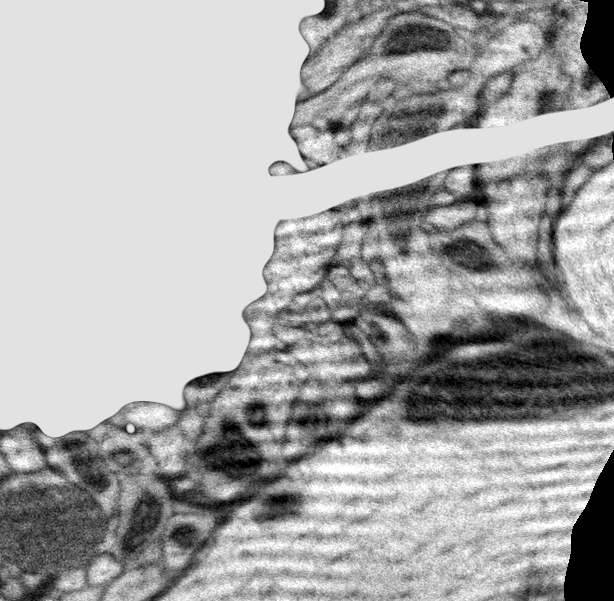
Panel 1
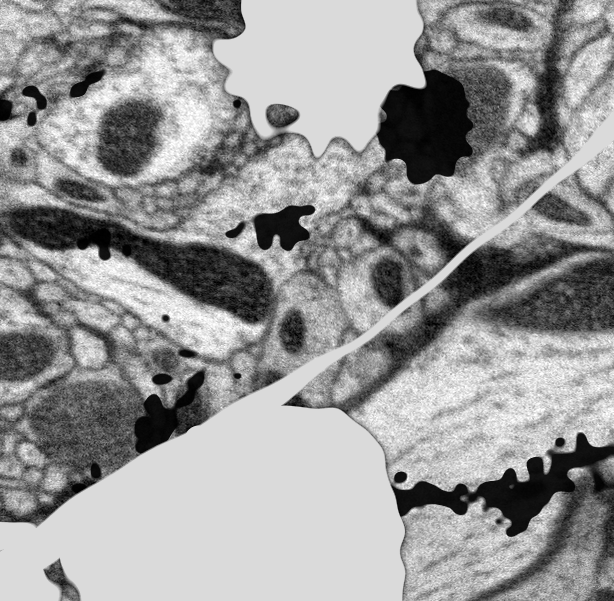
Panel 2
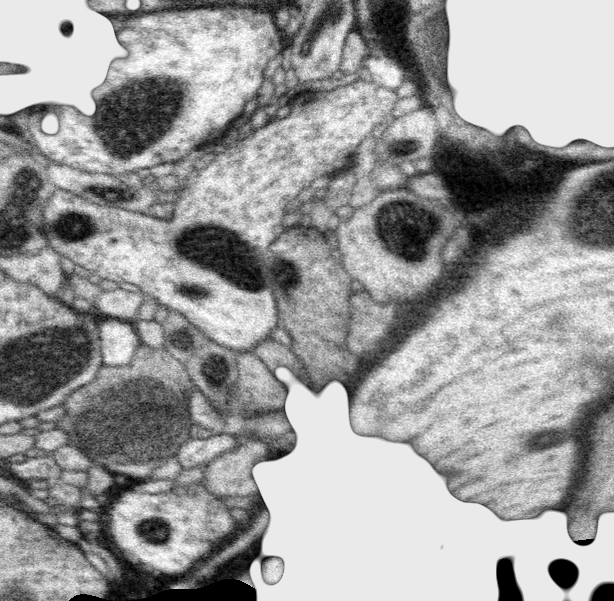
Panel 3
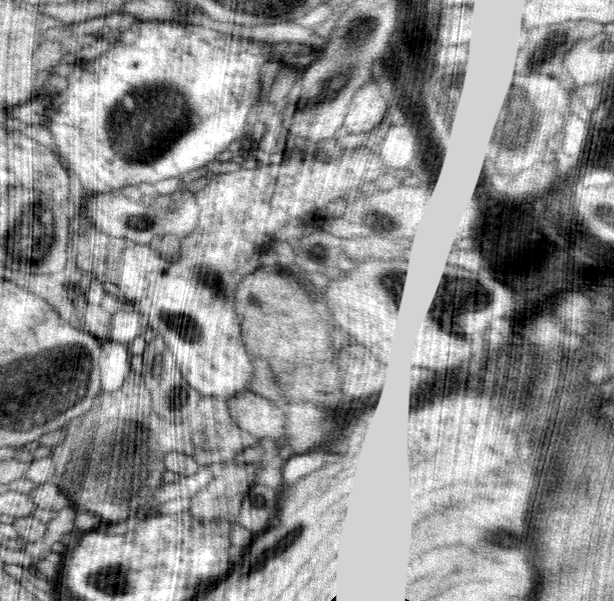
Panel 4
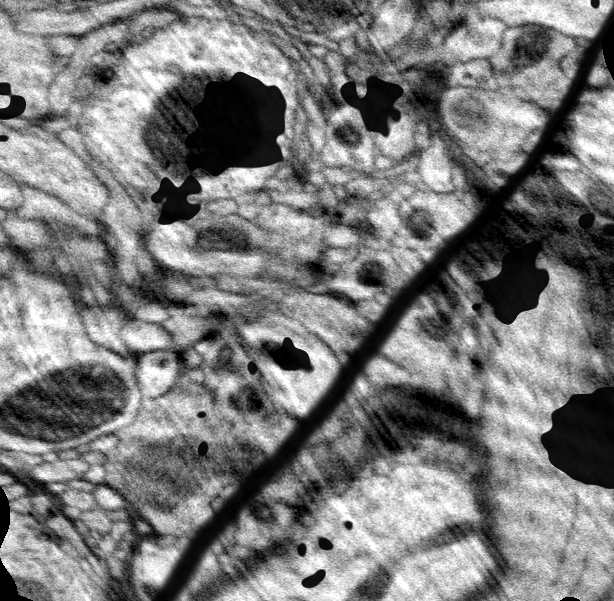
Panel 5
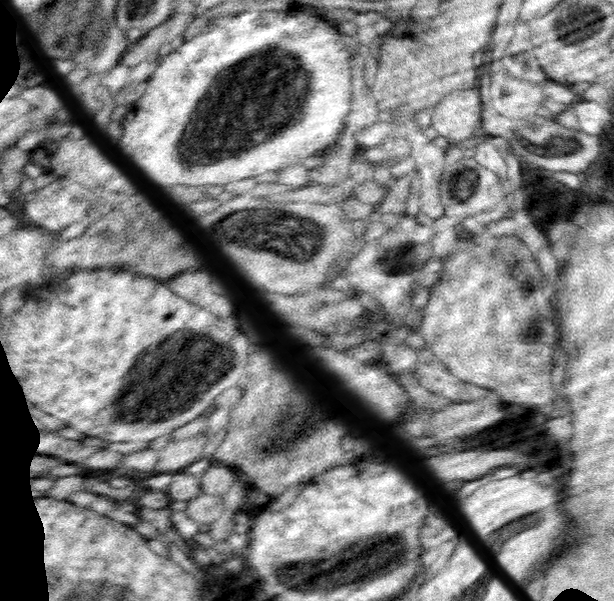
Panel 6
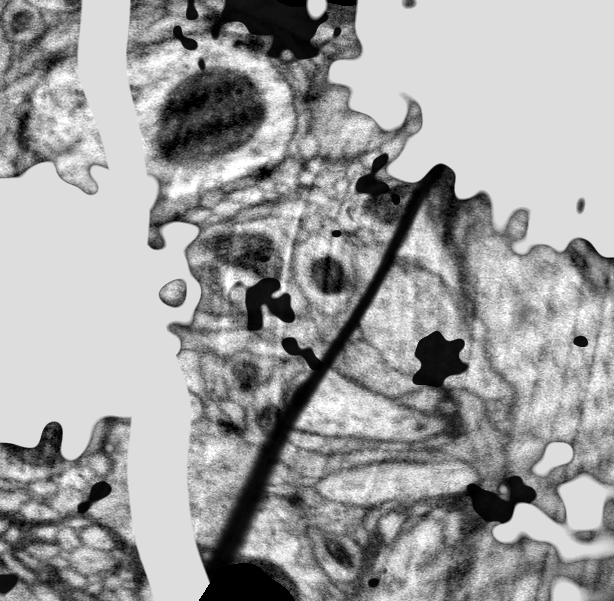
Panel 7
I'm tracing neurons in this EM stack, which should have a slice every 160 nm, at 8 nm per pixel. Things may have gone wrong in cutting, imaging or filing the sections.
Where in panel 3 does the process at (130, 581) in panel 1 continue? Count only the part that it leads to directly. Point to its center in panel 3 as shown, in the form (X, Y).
(243, 473)

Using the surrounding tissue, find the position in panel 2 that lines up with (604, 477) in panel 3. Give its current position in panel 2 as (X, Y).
(567, 547)

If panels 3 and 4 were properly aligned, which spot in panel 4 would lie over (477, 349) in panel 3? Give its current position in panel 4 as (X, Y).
(487, 405)

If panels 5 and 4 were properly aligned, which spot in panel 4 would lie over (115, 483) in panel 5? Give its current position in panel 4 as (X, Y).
(74, 484)

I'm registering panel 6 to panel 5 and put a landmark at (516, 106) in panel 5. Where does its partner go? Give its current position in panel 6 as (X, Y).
(546, 84)

